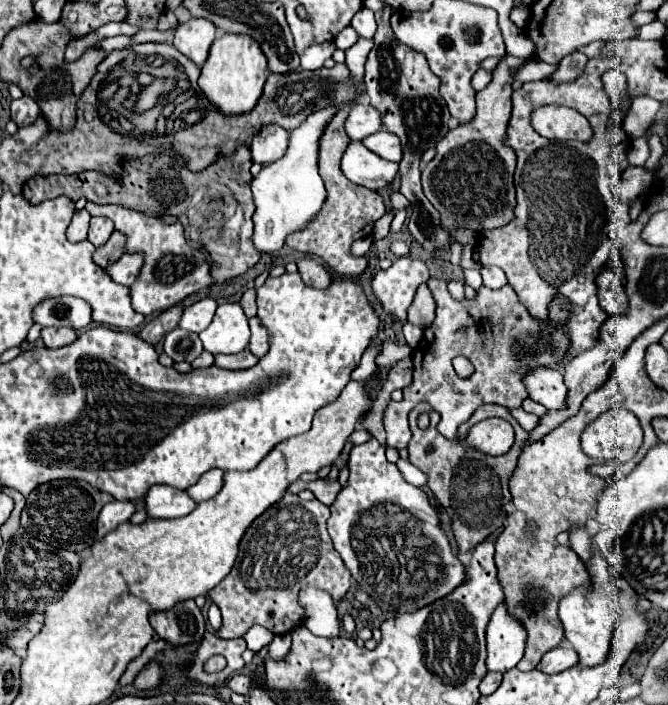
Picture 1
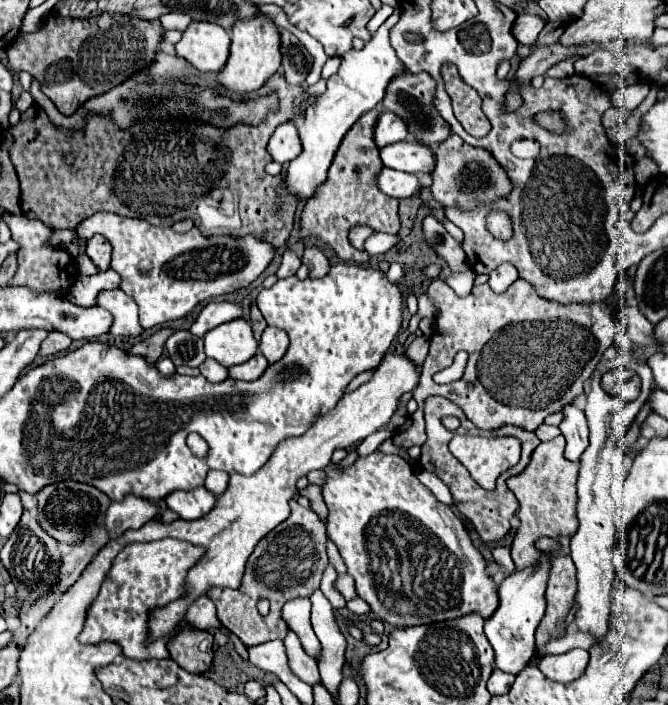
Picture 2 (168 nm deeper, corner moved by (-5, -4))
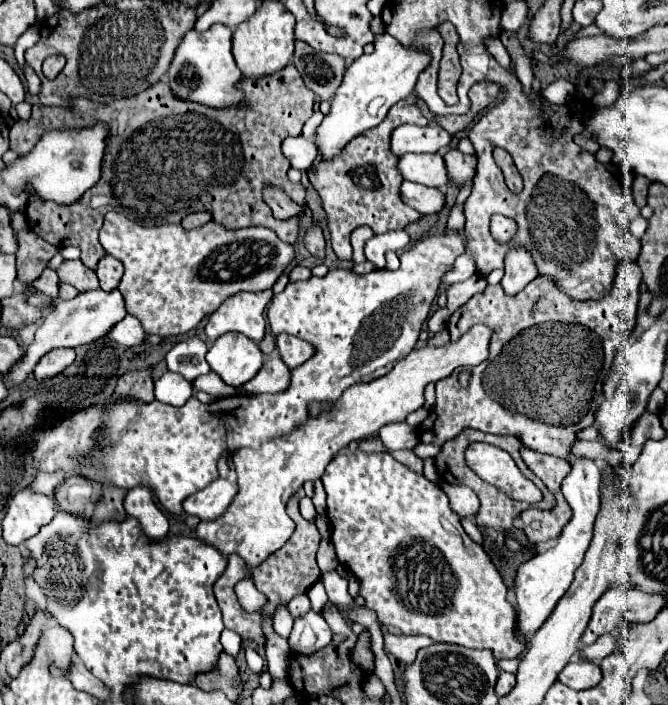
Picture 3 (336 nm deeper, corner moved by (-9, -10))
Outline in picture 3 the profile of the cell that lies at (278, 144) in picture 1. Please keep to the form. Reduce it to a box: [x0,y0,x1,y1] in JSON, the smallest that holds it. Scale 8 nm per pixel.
[282,137,318,171]

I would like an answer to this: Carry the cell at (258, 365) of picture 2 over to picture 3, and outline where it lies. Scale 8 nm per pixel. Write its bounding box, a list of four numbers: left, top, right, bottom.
[244,359,290,395]

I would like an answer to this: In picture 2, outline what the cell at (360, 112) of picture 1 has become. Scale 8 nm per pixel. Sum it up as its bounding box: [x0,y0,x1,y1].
[374,111,408,147]

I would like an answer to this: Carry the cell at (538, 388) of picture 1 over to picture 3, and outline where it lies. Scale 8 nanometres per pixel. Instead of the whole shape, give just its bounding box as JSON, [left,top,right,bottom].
[514,457,600,639]

